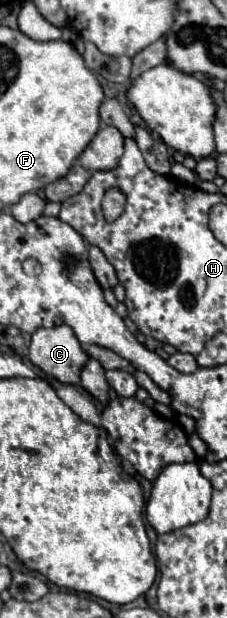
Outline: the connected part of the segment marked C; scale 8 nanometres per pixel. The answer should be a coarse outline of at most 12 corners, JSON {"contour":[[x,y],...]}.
{"contour":[[68,325],[32,333],[28,359],[78,385],[88,355]]}

